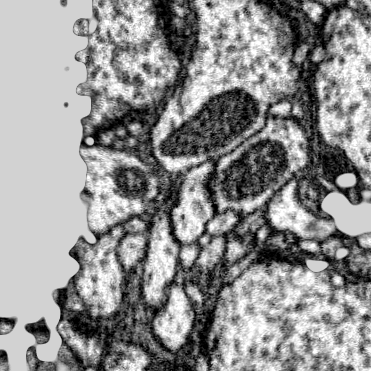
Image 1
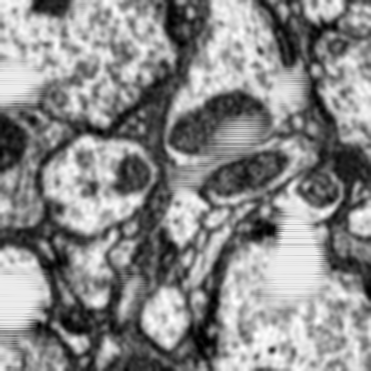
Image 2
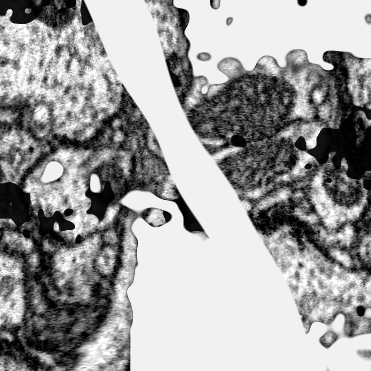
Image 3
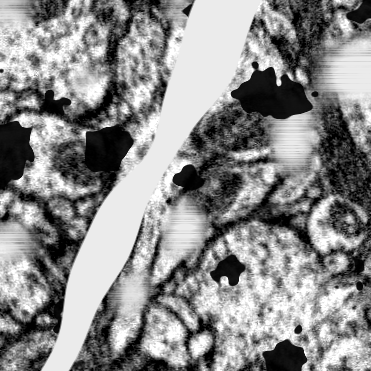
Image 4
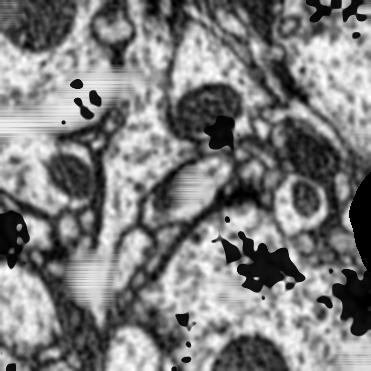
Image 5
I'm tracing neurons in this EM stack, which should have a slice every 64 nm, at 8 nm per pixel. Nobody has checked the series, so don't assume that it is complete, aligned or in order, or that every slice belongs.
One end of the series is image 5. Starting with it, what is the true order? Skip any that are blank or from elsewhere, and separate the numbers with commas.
5, 4, 3, 2, 1

